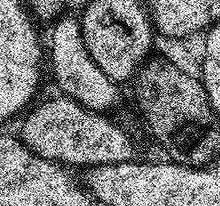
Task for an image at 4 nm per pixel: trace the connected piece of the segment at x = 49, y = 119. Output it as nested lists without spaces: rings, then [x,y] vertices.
[[[54,97],[32,105],[18,123],[18,138],[34,154],[40,154],[45,160],[57,162],[60,166],[68,168],[136,161],[134,136],[121,123],[114,122],[110,113],[90,110],[72,98]]]

